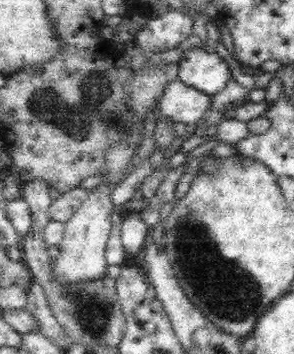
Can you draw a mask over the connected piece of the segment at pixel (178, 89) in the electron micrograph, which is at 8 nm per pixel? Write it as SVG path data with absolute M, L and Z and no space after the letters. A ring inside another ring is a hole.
M179 76L167 81L162 84L161 112L186 124L200 119L211 104L210 96L189 86Z

